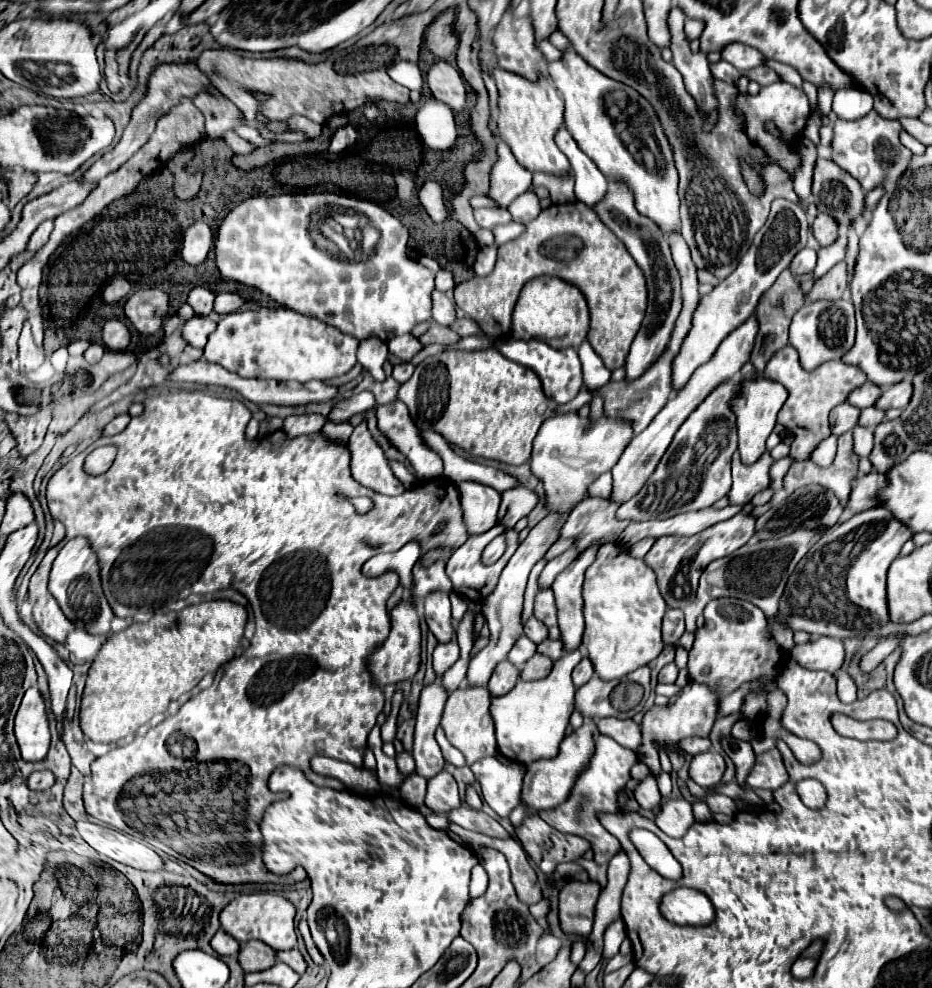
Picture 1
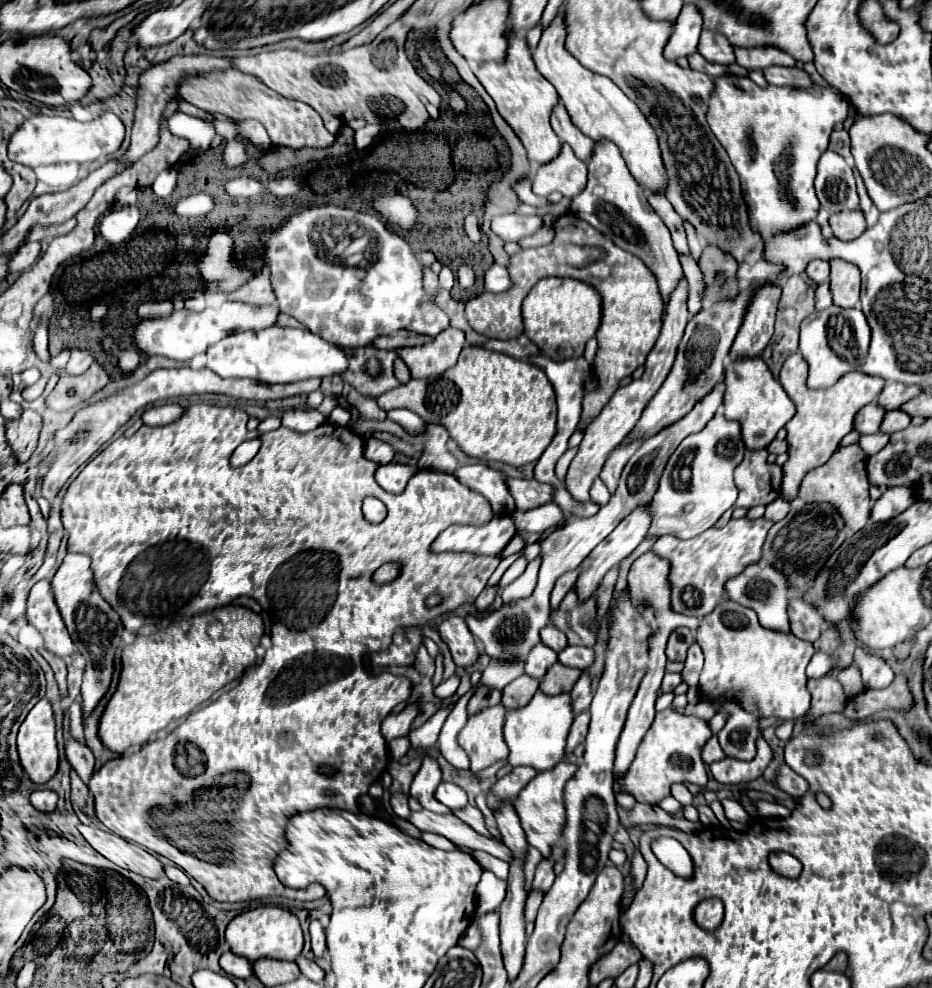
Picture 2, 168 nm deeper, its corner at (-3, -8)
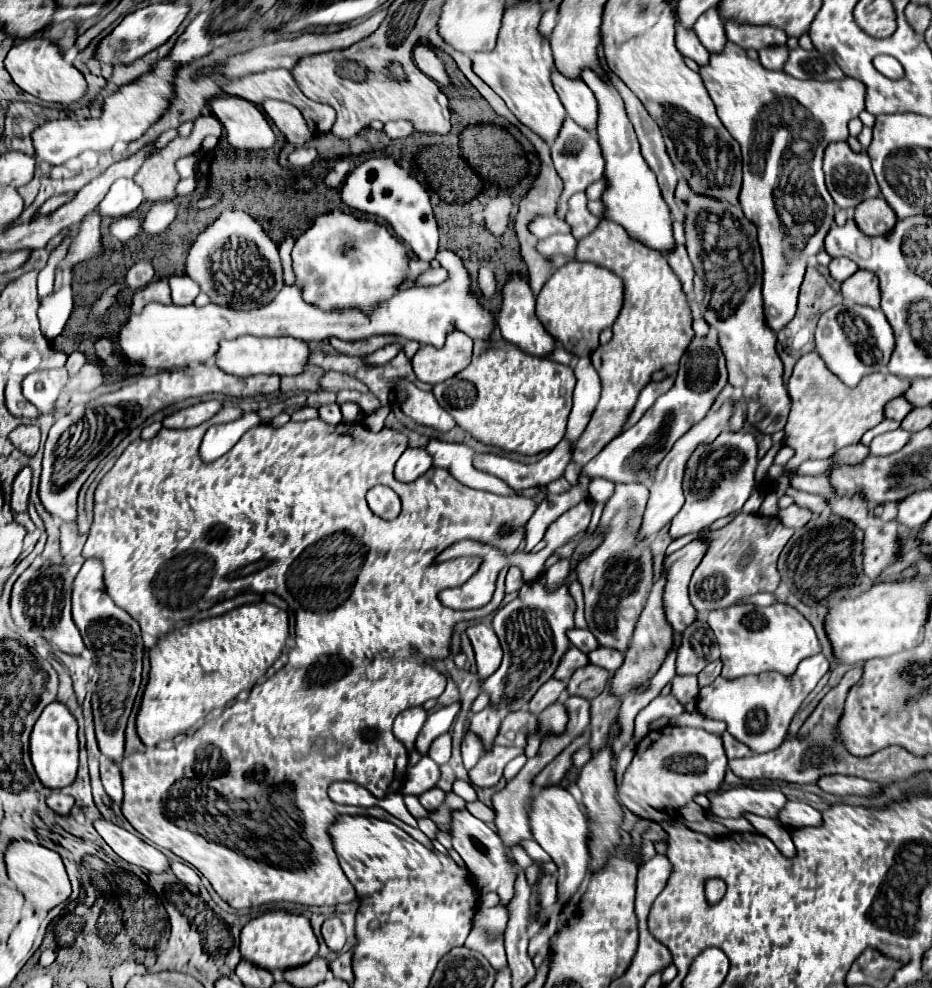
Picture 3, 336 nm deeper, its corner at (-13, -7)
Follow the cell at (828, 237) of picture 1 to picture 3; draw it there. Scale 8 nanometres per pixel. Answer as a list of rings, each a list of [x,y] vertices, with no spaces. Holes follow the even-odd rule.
[[[884,197],[878,199],[866,199],[860,203],[854,211],[854,221],[866,235],[888,235],[892,227],[896,225],[896,213],[886,203]]]

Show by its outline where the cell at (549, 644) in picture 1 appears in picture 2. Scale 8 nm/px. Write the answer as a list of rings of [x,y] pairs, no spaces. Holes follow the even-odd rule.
[[[566,646],[558,652],[558,662],[574,668],[588,668],[592,664],[592,648],[586,646]]]

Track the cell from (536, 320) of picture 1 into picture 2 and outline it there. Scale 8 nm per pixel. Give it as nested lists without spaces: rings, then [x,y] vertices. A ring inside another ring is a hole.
[[[542,278],[522,304],[524,336],[528,336],[544,356],[554,360],[580,358],[586,342],[600,326],[600,316],[602,302],[598,292],[594,292],[590,284],[570,278]]]

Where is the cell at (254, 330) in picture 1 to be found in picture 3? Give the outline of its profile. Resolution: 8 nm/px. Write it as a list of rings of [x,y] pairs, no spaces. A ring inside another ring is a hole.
[[[244,335],[240,339],[230,339],[220,343],[216,351],[216,365],[230,375],[250,377],[250,375],[296,375],[304,369],[310,349],[304,341],[292,337],[254,337]]]

